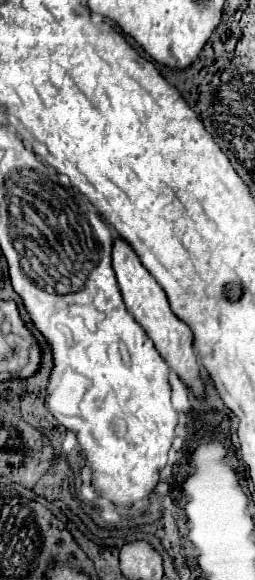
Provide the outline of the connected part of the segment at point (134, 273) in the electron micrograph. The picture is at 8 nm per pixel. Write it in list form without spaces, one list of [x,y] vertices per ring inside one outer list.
[[[118,238],[114,242],[112,262],[114,262],[112,266],[114,266],[116,280],[118,280],[118,286],[122,290],[128,312],[144,328],[148,338],[154,342],[158,354],[178,374],[178,378],[194,392],[196,398],[204,398],[206,388],[204,388],[204,382],[200,378],[200,366],[198,366],[198,360],[196,360],[196,354],[194,354],[194,348],[192,348],[192,330],[170,310],[164,290],[160,288],[158,282],[154,282],[152,274],[142,266],[136,252],[122,238]]]

